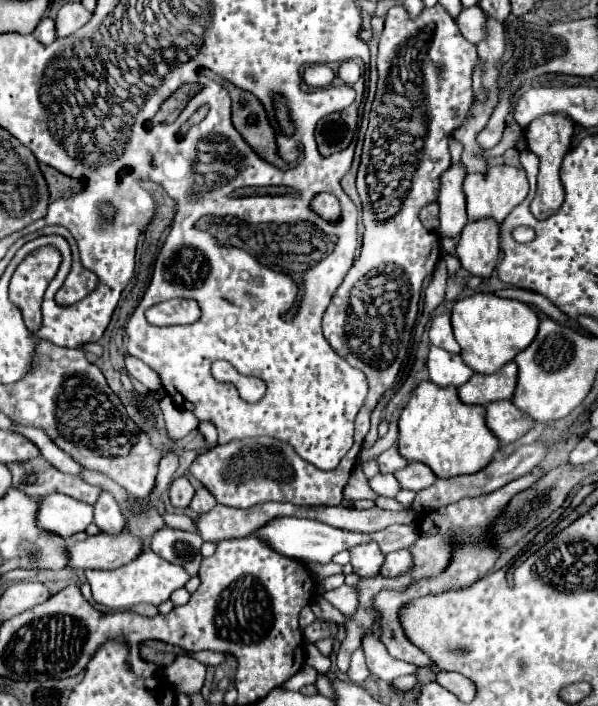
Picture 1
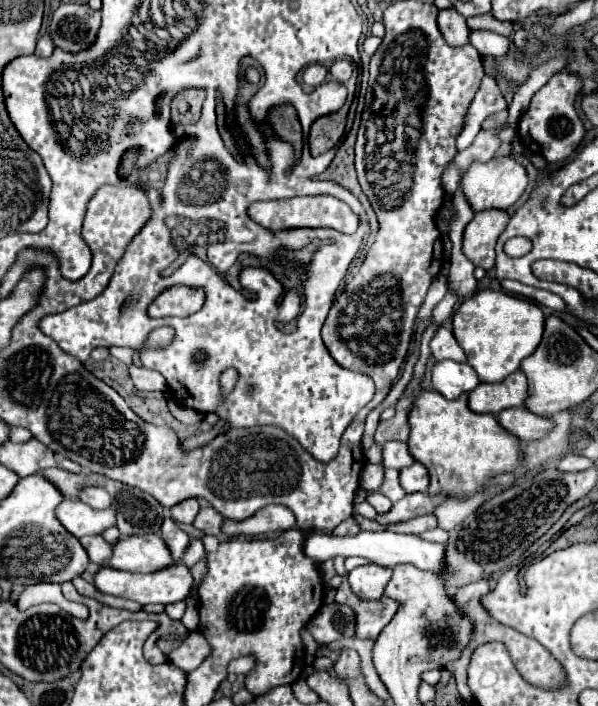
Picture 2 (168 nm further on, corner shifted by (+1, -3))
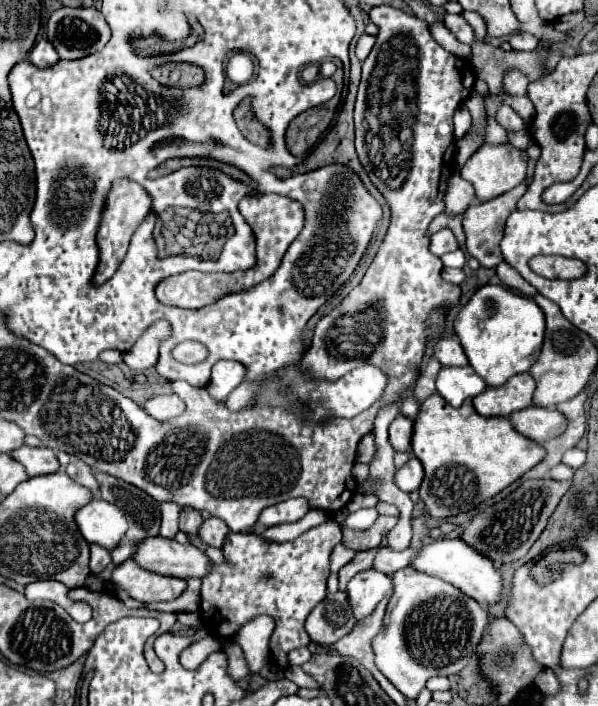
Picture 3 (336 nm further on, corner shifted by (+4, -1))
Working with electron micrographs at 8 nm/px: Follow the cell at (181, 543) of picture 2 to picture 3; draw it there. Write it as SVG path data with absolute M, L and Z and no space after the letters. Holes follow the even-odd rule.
M175 502L161 504L161 536L173 538L179 532L179 514L183 506L177 506Z

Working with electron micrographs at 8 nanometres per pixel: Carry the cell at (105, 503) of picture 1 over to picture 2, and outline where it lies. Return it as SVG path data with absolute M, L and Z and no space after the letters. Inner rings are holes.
M84 488L80 494L80 500L86 502L88 506L92 506L94 510L104 510L104 508L112 506L110 496L104 488Z

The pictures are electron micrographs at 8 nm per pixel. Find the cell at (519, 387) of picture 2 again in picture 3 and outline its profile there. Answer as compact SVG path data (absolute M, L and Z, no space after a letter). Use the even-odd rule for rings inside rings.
M517 374L507 384L499 388L487 388L483 394L473 398L475 410L481 416L503 416L523 410L533 404L533 392L535 392L535 380L531 374Z

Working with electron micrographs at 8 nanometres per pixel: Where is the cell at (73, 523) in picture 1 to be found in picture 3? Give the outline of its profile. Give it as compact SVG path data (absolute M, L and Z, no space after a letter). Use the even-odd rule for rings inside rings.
M99 498L77 510L77 526L87 542L107 550L117 548L129 528L123 510Z

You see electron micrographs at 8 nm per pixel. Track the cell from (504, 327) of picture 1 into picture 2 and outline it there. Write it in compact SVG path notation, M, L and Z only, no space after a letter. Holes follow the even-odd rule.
M482 290L458 306L452 324L454 336L464 348L468 364L480 376L480 382L500 382L538 348L544 332L544 314L534 302L510 296L502 290Z

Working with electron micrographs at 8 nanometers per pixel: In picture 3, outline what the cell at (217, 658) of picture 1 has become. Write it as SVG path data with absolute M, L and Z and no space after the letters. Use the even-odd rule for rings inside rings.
M257 616L253 622L247 622L237 630L235 640L243 648L245 658L249 662L249 668L253 674L257 674L265 664L269 664L269 638L273 634L273 618L269 616Z

